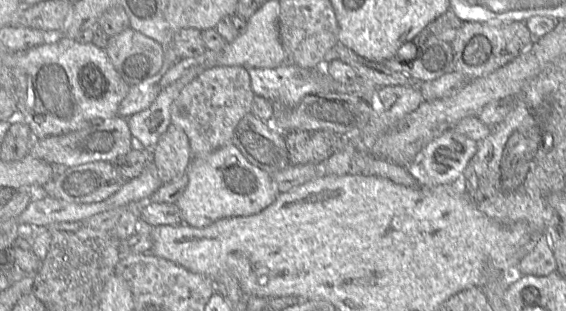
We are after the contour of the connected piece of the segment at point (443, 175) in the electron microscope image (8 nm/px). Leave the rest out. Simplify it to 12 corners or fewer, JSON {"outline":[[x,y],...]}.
{"outline":[[448,129],[409,173],[421,186],[462,179],[477,141]]}

